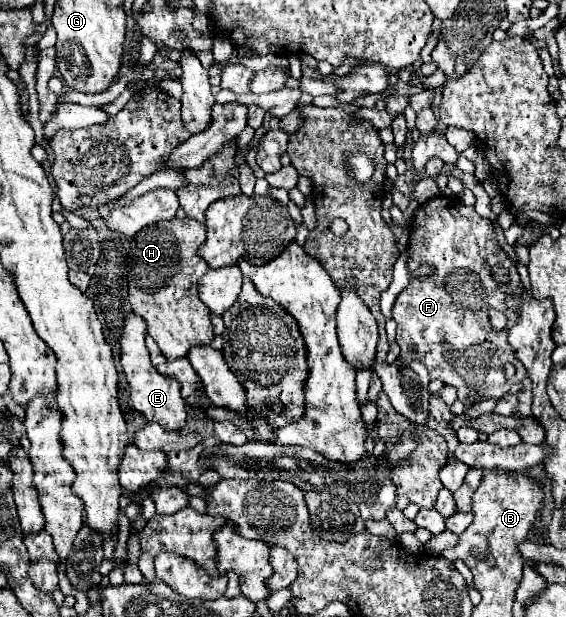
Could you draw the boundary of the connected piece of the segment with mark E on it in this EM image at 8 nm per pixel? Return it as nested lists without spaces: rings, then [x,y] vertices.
[[[130,313],[124,321],[124,333],[120,339],[120,363],[122,363],[122,369],[130,383],[132,405],[148,421],[156,421],[168,431],[182,429],[184,419],[186,419],[186,407],[184,407],[184,399],[180,395],[180,385],[172,377],[162,377],[156,371],[156,367],[150,361],[144,337],[146,337],[146,321],[142,321],[142,317],[138,317],[136,313]]]

